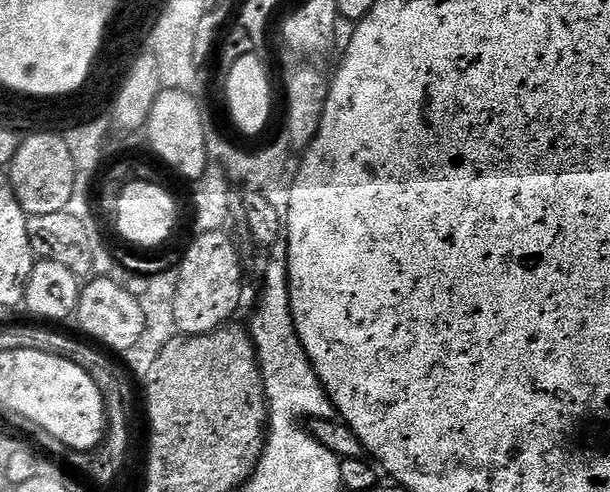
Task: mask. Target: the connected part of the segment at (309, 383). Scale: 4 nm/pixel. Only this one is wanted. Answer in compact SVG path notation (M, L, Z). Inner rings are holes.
M278 258L266 268L266 285L258 300L258 309L248 323L250 339L254 341L254 351L258 356L258 366L262 369L262 383L266 386L266 396L274 396L274 408L278 408L278 420L286 412L303 412L310 420L335 419L336 409L330 403L325 388L310 365L298 332L294 328L294 315L290 309L290 282L286 279L286 261Z

